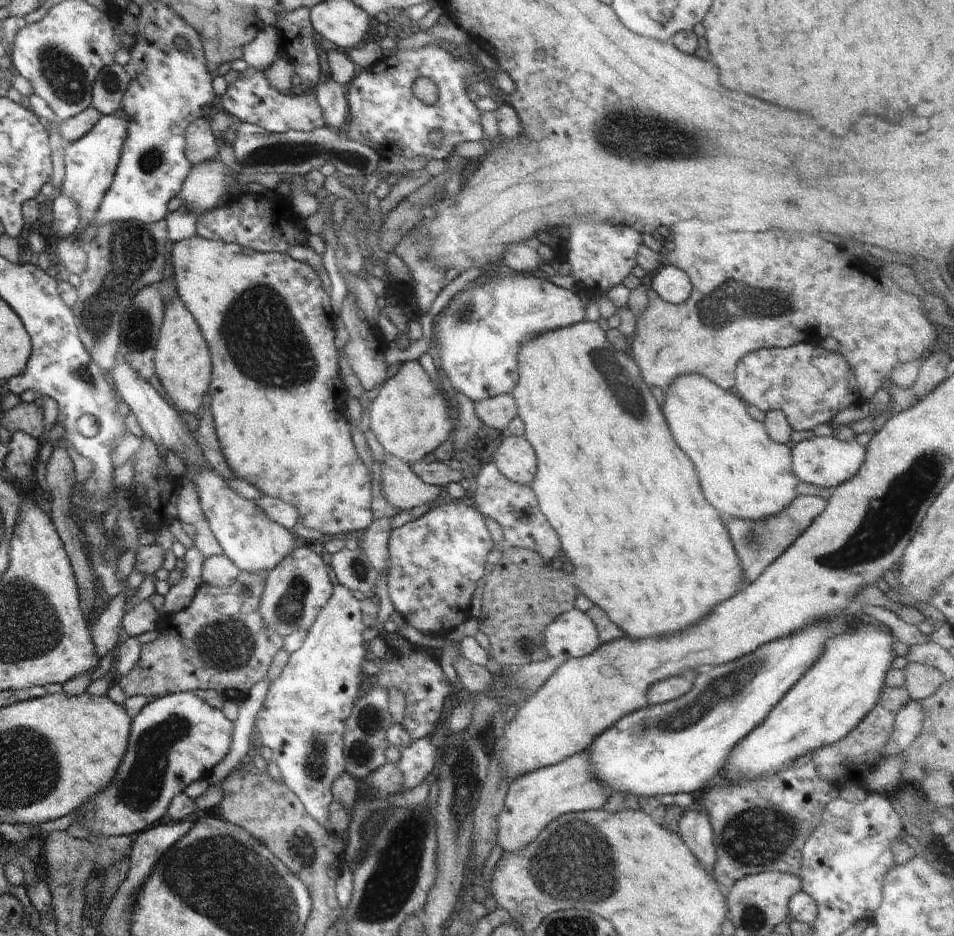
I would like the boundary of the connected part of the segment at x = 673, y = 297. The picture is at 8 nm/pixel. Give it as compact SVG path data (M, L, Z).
M666 262L652 276L651 288L662 300L679 305L690 296L692 283L682 268Z

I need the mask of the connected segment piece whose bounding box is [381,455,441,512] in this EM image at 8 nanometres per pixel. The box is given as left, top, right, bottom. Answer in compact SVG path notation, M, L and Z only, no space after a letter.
M387 455L381 464L381 471L382 494L398 510L409 512L414 506L439 499L441 487L422 482L411 465L399 458Z

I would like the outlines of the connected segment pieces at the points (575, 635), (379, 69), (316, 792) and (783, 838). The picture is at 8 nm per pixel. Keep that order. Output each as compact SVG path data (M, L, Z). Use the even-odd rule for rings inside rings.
M579 609L563 612L545 628L544 646L558 662L588 656L600 644L596 625Z
M432 43L430 45L422 46L416 50L400 50L397 47L398 51L396 54L392 56L382 56L381 59L376 61L373 65L366 67L364 69L360 69L360 74L356 75L352 80L352 83L347 86L347 99L349 102L349 114L350 117L348 119L348 124L346 125L345 132L351 132L354 138L354 141L358 141L361 143L366 143L367 140L370 142L376 142L376 144L380 144L380 148L376 149L379 151L379 155L381 158L386 158L387 156L392 156L392 154L398 154L398 156L405 156L406 158L416 158L416 156L426 156L428 160L430 159L446 159L450 155L452 155L452 149L456 147L460 142L478 142L483 140L485 134L482 131L482 125L480 125L480 119L482 116L482 111L476 107L474 104L474 99L471 99L471 94L469 92L469 87L466 85L466 78L473 74L478 74L476 71L476 67L479 64L472 64L472 62L465 62L464 60L458 60L458 58L454 58L452 54L440 47L437 47L436 44ZM418 76L426 76L426 78L431 78L436 82L436 86L438 86L438 102L433 105L424 104L424 102L420 102L413 93L413 82L418 78Z
M340 583L333 586L326 606L322 607L311 629L307 632L299 650L290 654L288 663L280 677L271 682L265 700L257 713L254 729L260 732L263 746L272 750L282 781L302 801L312 818L325 826L329 804L333 801L332 787L345 773L343 757L343 734L345 722L352 712L354 703L365 694L368 675L362 672L364 658L368 660L367 643L362 637L365 624L362 623L360 601L349 588Z
M806 755L795 760L786 770L778 774L764 777L748 786L740 784L724 784L714 786L706 792L704 806L713 830L713 841L716 845L717 861L715 862L714 878L724 886L732 886L737 880L748 875L766 871L784 871L800 876L801 856L808 837L821 825L826 805L838 798L836 787L823 779L816 770L810 756Z

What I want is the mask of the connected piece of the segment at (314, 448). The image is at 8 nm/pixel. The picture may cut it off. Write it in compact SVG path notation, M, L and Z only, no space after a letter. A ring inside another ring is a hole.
M198 234L192 238L174 242L170 260L175 280L175 292L182 299L190 314L194 316L209 346L212 376L214 376L212 384L209 386L209 392L212 392L210 408L213 412L220 448L235 476L251 484L263 495L283 500L294 506L299 512L299 522L312 530L320 530L323 534L330 536L332 534L334 536L348 534L352 530L366 530L373 521L370 508L372 471L369 473L369 468L358 457L354 443L352 443L350 434L352 428L345 413L347 390L340 379L339 354L334 345L333 320L336 313L332 305L332 298L322 289L322 282L317 272L285 253L259 253L246 250L236 243L213 241Z

